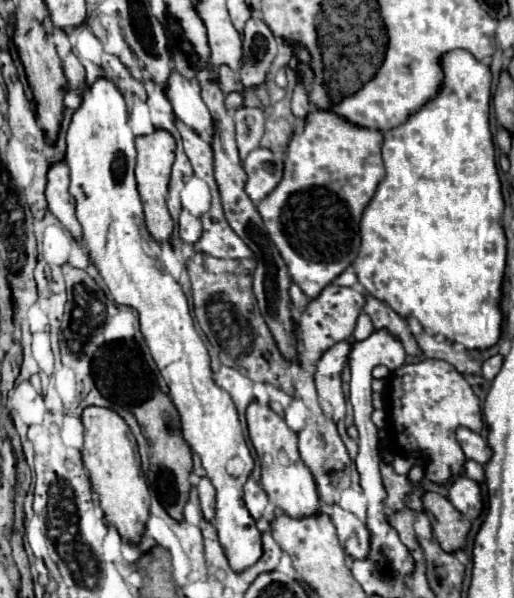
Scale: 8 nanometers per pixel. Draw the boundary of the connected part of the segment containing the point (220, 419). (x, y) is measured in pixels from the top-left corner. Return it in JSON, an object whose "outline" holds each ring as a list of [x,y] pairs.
{"outline":[[[100,78],[92,84],[92,88],[86,88],[84,100],[76,114],[72,116],[70,128],[68,128],[68,150],[66,150],[66,164],[70,168],[70,194],[76,198],[76,216],[84,230],[84,244],[86,252],[92,260],[92,264],[98,268],[100,276],[104,278],[112,298],[116,304],[130,306],[140,316],[140,330],[144,334],[144,342],[150,348],[150,354],[166,380],[180,420],[182,420],[182,434],[184,440],[190,444],[190,448],[200,456],[202,466],[206,470],[206,476],[216,488],[216,530],[218,540],[224,548],[224,554],[230,562],[230,568],[240,574],[246,568],[254,566],[262,556],[262,534],[256,528],[256,520],[250,516],[244,498],[242,498],[242,486],[246,484],[254,460],[250,456],[250,450],[246,446],[240,420],[234,408],[234,402],[230,400],[228,392],[222,392],[222,388],[216,386],[210,370],[210,356],[208,350],[200,338],[200,334],[194,328],[194,320],[190,316],[188,300],[180,288],[180,284],[166,272],[166,268],[158,268],[158,256],[160,256],[160,244],[154,242],[150,232],[146,230],[144,214],[142,214],[142,202],[136,190],[134,180],[134,162],[136,162],[136,148],[134,148],[134,134],[128,124],[128,110],[124,96],[114,86],[114,82]]]}

